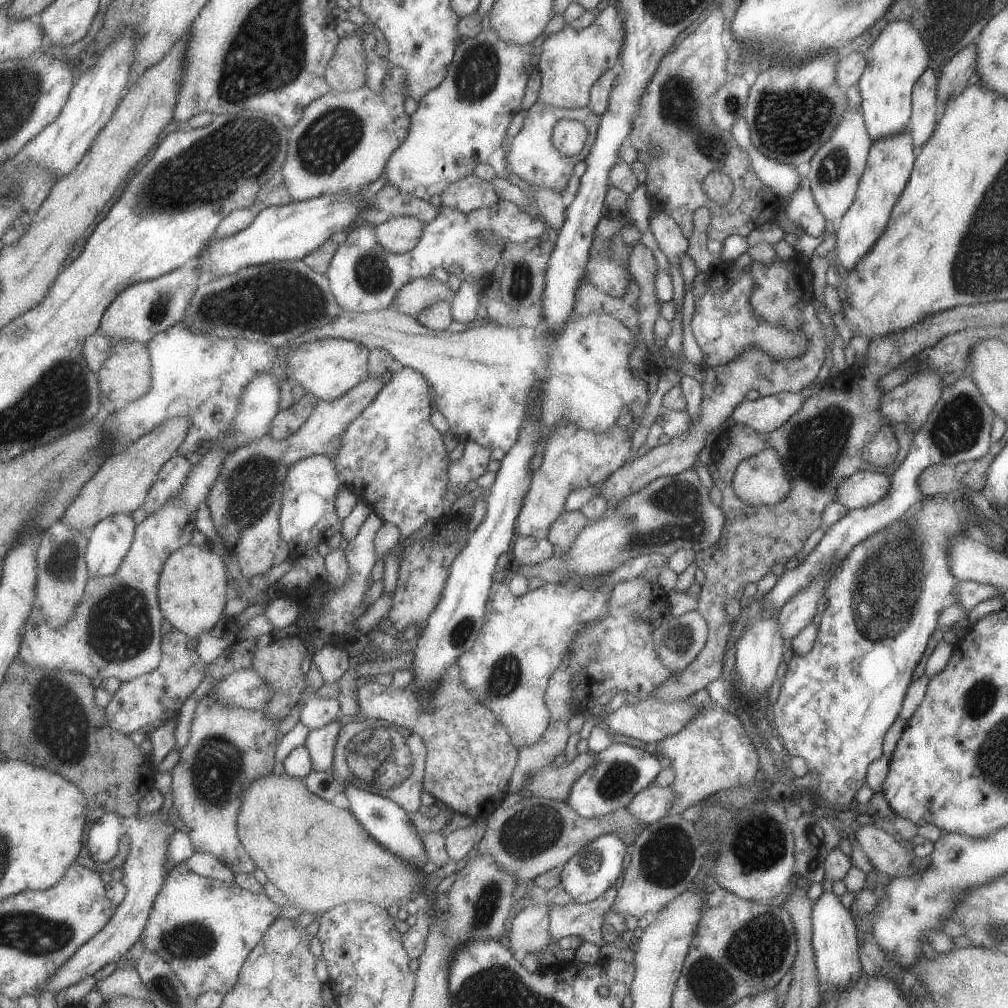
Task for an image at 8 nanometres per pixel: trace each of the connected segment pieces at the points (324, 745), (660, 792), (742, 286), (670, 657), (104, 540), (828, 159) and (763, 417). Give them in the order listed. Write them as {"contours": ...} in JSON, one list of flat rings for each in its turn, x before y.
{"contours":[[[335,720,323,728,311,731,306,747,310,750,315,772,333,770,341,726,343,724]],[[653,783,647,785,627,804,625,810,635,816,641,824,648,825,667,815,675,794,671,788,657,788]],[[734,261,719,262,708,275,709,286,703,295,695,298,695,306,689,326,702,354,701,368,725,366,733,362,747,348,759,348,769,360,795,360,807,352,807,336,799,330,787,330,775,324,767,324,755,312,751,312,749,296,753,290,753,278,749,265,737,270]],[[697,610,671,617,651,633,653,650,663,668,681,672,699,654,707,640,707,627]],[[131,513,108,516,92,528,86,554,90,578,109,577,119,570,131,550,137,530]],[[847,108,841,120,835,124,835,130,831,132,829,140,809,160,806,178,809,180,813,200,826,220,838,222,843,212,851,206,871,143,861,110]],[[781,391,752,401,743,399,731,410,731,420,735,424,751,426,755,432,767,434,793,416,803,406,806,398,801,392]]]}

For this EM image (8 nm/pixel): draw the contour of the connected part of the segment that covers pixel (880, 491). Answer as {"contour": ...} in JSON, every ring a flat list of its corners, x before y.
{"contour":[[877,469,854,472,835,488,835,502,845,510,871,506,885,496,889,480,890,477]]}

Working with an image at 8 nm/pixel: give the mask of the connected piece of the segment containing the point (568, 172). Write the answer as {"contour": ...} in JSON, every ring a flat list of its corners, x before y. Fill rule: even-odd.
{"contour":[[535,103,531,109,528,109,526,119,522,129,516,134,510,145,510,153,508,154,508,161,510,170,517,175,520,179,525,180,530,186,537,186,537,188,549,188,562,192,569,186,571,177,574,175,575,166,579,162,583,162,593,142,597,138,598,124,602,120,602,114,593,114,589,110,589,106,570,109,570,108,557,108,551,104],[559,120,579,120,583,122,587,128,587,140,584,142,583,150,575,156,563,156,555,145,553,144,553,132]]}

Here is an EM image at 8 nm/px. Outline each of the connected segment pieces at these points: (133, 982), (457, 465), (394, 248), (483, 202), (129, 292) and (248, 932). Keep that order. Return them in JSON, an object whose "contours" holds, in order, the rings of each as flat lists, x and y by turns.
{"contours":[[[127,956,120,958,117,963,117,970,109,978,97,981,95,990,106,1001,119,995,135,996,135,998,150,1000,149,989,143,984,137,967,131,964,131,960]],[[468,441,463,458,458,461,451,461,450,466,450,487,449,491,454,492,465,490,465,486,471,480,477,481,487,470,494,456,494,449,483,446,479,442]],[[399,216,377,225,375,232,387,252,403,254,419,246,426,226,417,216]],[[477,175,458,180,442,194,442,205,457,208,465,213,479,210,479,208,489,208,497,204,499,200,491,182]],[[195,268,175,269,169,274,153,280,138,282,123,290,115,302,107,309,100,332,109,338,139,341,146,345,158,334,169,330,185,318,191,298,198,291,201,270]],[[187,862,172,867,161,894,155,901,147,926,141,938,146,950,157,952,165,962,169,962,187,987,194,1001,206,992,229,994,239,982,241,971,251,951,263,940,263,936,278,919,282,906,272,902,264,893,253,893,237,886,236,883,209,878,189,870]]]}

